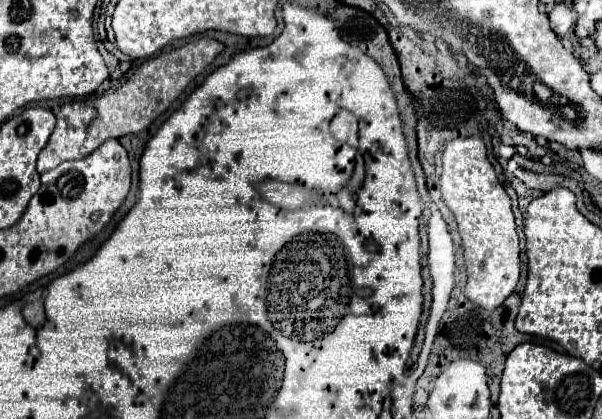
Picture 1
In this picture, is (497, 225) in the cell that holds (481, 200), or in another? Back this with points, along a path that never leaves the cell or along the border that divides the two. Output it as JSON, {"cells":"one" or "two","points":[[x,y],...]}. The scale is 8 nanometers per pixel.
{"cells":"one","points":[[491,210]]}

